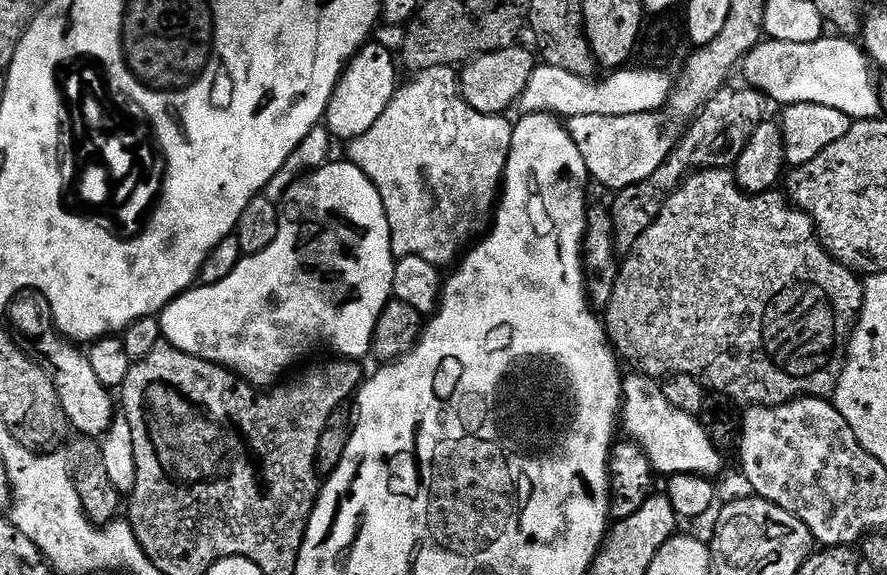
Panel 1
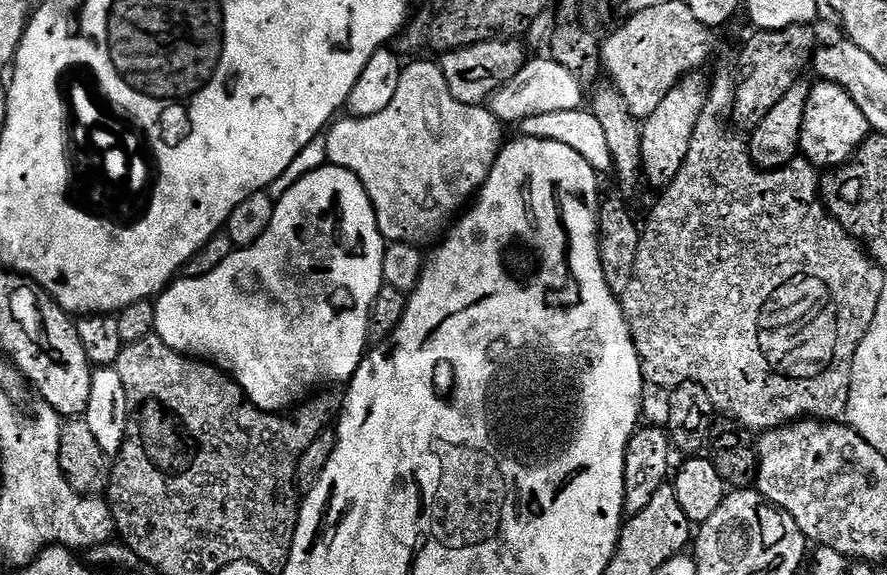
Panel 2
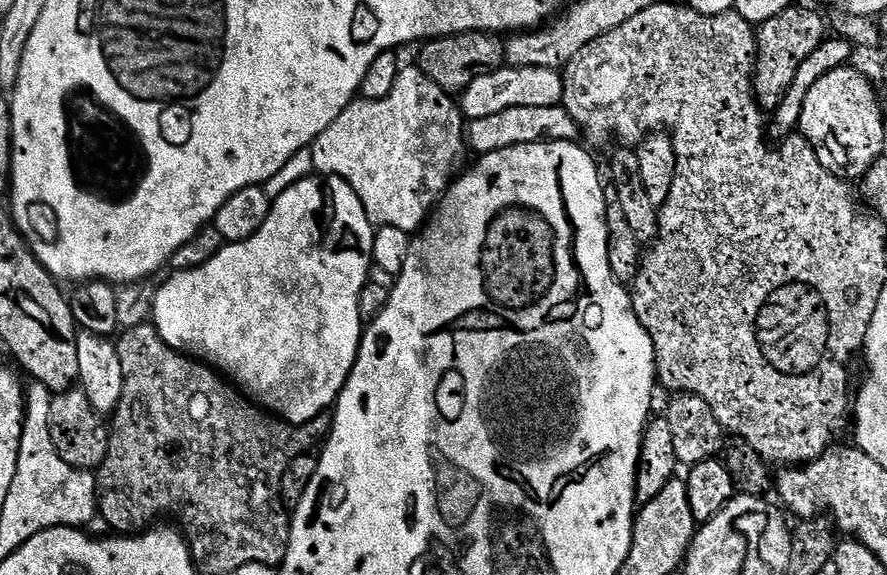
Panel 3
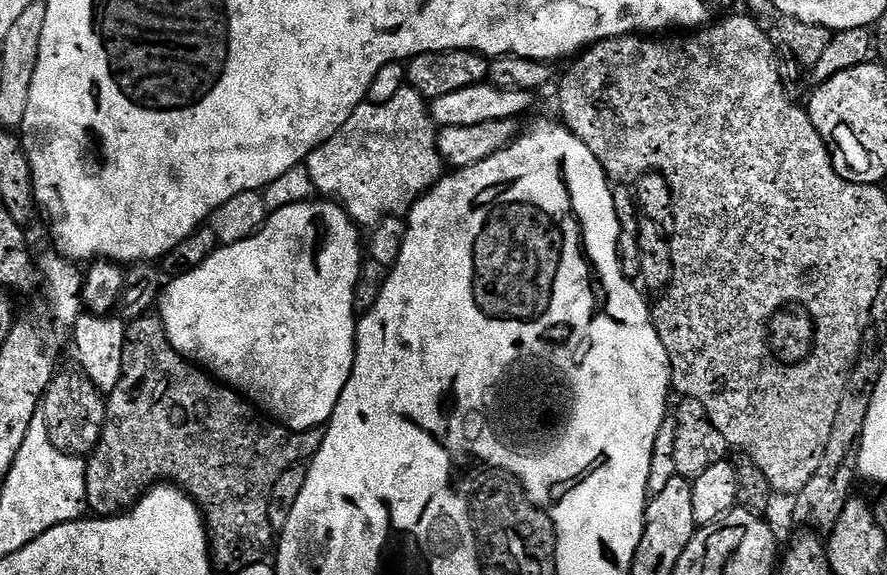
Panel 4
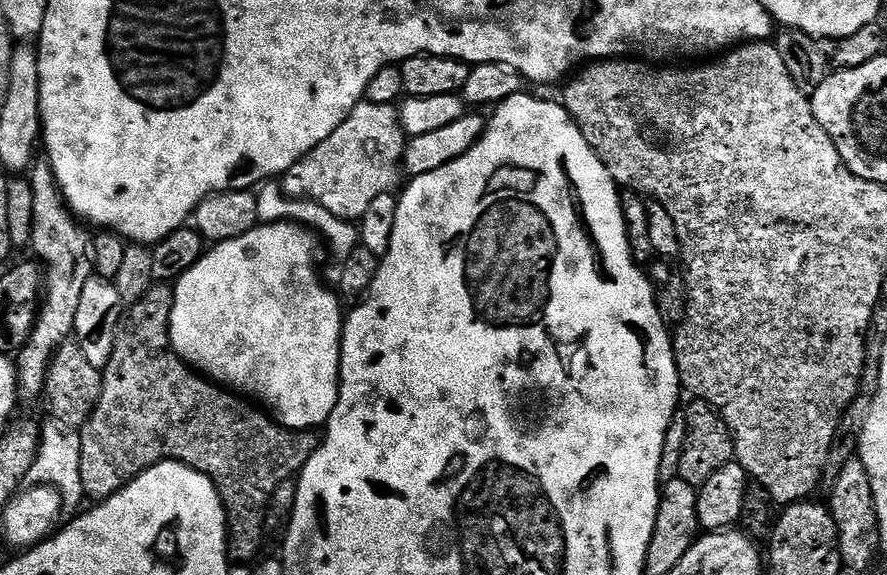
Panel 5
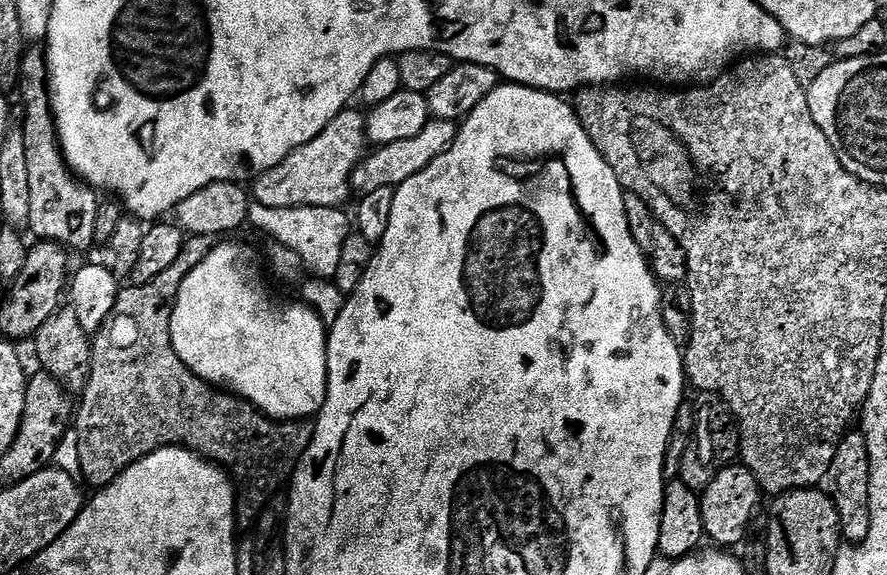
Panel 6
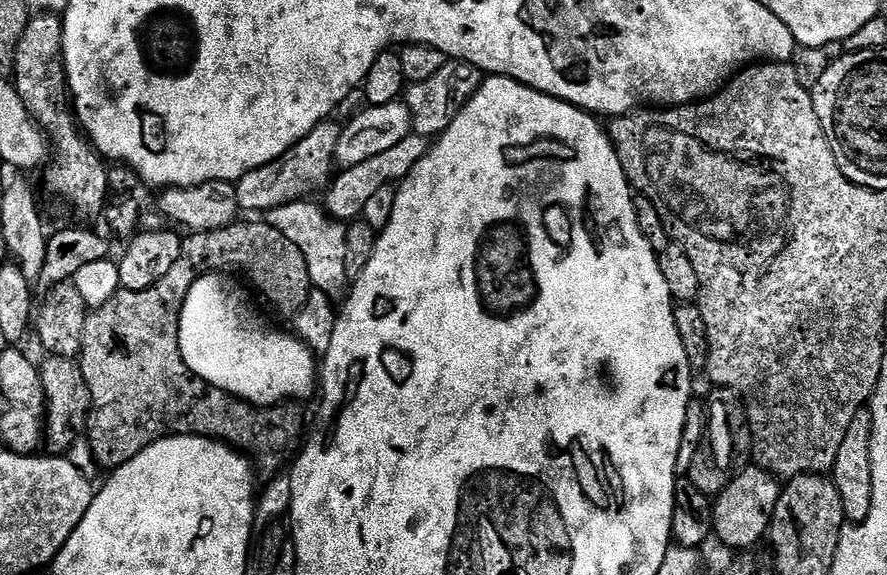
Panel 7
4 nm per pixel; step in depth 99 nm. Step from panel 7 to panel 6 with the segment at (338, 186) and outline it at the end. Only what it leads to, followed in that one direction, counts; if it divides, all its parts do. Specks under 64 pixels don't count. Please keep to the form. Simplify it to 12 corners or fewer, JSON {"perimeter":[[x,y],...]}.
{"perimeter":[[453,120],[381,145],[351,175],[360,194],[398,188],[448,152]]}

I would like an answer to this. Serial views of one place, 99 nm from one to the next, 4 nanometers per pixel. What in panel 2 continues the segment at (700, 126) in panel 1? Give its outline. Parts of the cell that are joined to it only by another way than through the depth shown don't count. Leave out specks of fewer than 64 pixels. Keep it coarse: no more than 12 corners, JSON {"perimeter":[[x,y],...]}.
{"perimeter":[[812,24],[756,30],[740,52],[733,125],[756,128],[805,75]]}

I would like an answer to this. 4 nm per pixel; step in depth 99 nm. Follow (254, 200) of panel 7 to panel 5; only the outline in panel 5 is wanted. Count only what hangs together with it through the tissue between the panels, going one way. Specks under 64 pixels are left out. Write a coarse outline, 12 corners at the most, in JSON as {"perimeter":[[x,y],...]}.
{"perimeter":[[363,100],[284,173],[284,193],[361,221],[397,189],[395,105]]}

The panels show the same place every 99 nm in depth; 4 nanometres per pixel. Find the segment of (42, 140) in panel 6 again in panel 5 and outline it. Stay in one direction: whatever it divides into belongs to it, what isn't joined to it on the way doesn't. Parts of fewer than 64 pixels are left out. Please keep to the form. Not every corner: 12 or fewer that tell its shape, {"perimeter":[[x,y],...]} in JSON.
{"perimeter":[[33,163],[31,251],[42,299],[15,357],[19,395],[43,393],[94,278],[93,233]]}

